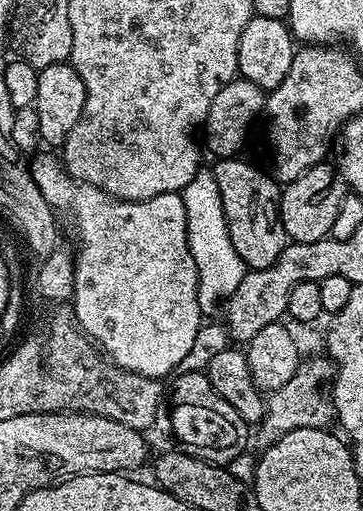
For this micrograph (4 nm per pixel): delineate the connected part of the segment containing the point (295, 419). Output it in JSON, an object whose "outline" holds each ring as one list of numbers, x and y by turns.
{"outline":[[320,354,312,360,304,359,299,368,278,390,270,393,265,400,263,419,258,421,259,433,254,433,253,440,259,443,260,449,273,446,289,430,302,428,327,428,336,419,335,402,331,399,331,389,335,382,336,367,330,356]]}

